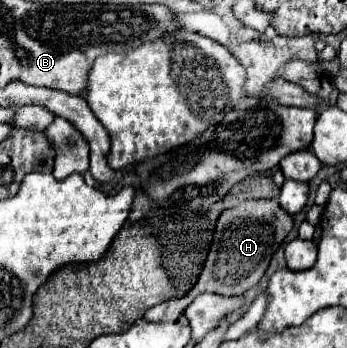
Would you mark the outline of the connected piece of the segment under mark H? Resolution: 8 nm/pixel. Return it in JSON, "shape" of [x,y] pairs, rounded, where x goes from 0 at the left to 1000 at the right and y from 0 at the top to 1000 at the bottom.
{"shape":[[[700,575],[677,598],[648,603],[625,632],[608,718],[568,816],[527,856],[441,879],[424,902],[412,902],[412,920],[510,925],[527,891],[585,839],[620,839],[631,851],[695,851],[758,799],[781,736],[793,730],[816,684],[839,667],[839,655],[844,626],[839,615],[816,609],[816,598],[804,598],[798,575]]]}

